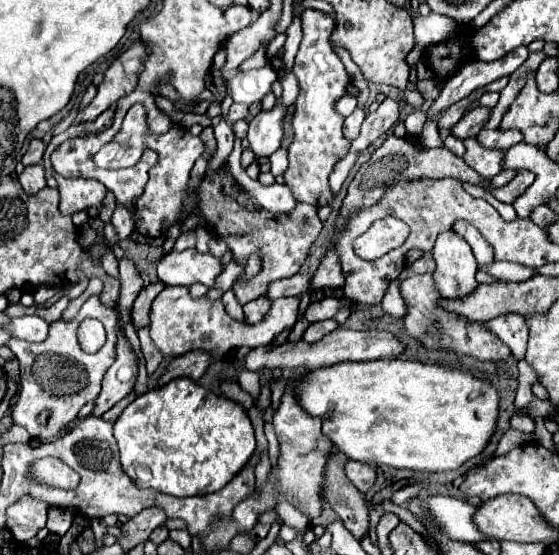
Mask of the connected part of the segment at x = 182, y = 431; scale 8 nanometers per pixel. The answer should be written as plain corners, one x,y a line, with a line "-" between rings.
175,378
157,390
137,396
117,418
115,440
125,474
139,488
153,488
169,496
197,496
221,490
255,452
253,426
243,406
225,396
211,394
191,378

